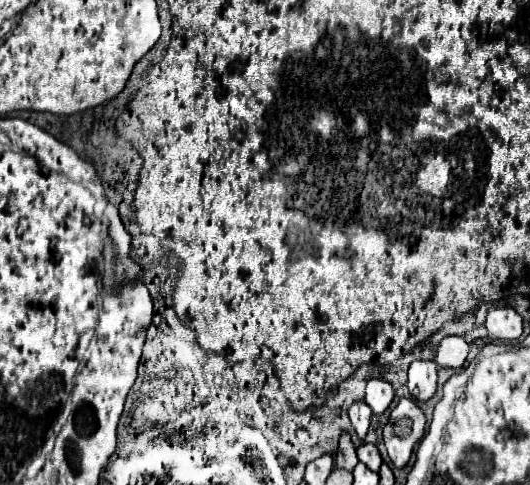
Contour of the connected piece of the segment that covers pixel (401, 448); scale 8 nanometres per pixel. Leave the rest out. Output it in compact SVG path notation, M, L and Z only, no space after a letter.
M401 398L383 428L383 442L393 466L403 468L409 462L415 444L423 438L423 432L425 414L415 400Z

